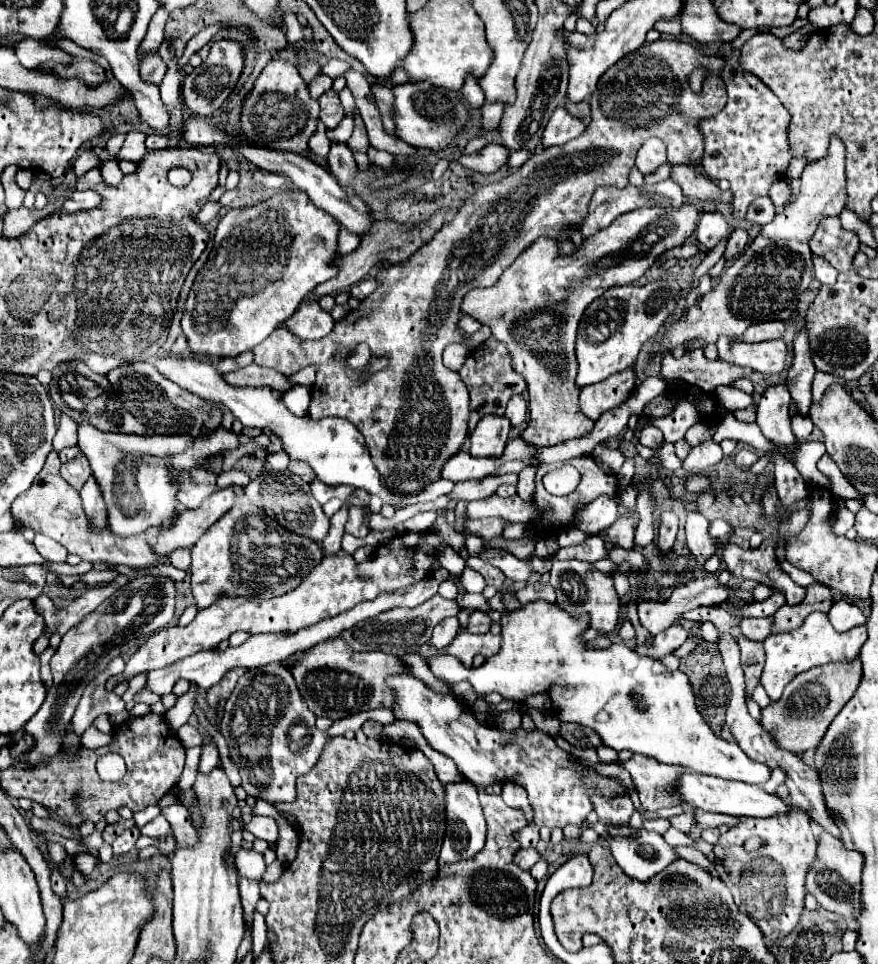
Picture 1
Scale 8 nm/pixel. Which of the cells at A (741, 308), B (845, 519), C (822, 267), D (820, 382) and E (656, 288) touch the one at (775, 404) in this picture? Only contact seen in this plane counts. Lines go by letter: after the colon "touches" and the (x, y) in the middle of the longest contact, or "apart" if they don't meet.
A: apart
B: apart
C: apart
D: apart
E: apart

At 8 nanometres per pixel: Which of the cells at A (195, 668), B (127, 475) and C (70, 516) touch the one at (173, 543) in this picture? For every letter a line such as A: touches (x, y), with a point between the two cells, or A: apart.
A: apart
B: touches (171, 525)
C: touches (155, 553)

